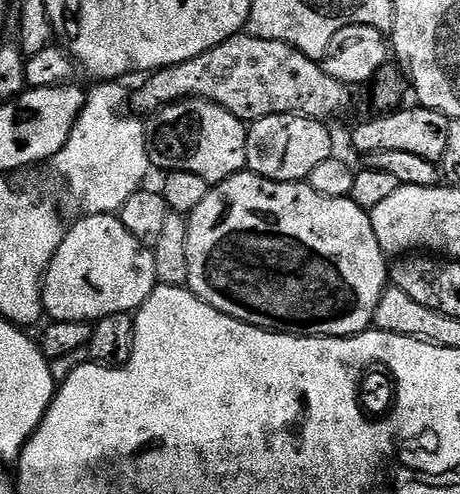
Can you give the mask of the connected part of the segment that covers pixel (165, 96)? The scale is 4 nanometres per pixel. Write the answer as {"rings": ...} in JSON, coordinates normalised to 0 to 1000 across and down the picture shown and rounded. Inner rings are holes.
{"rings":[[[541,71],[500,75],[487,87],[443,103],[443,111],[426,111],[426,119],[409,119],[370,140],[346,140],[320,154],[317,164],[293,188],[287,188],[287,221],[300,233],[333,233],[380,213],[387,204],[428,200],[459,204],[487,225],[513,233],[528,249],[563,245],[583,233],[617,233],[650,229],[657,237],[720,241],[733,229],[752,229],[761,221],[763,174],[739,168],[713,152],[693,126],[661,111],[639,91],[591,79],[565,79]]]}

